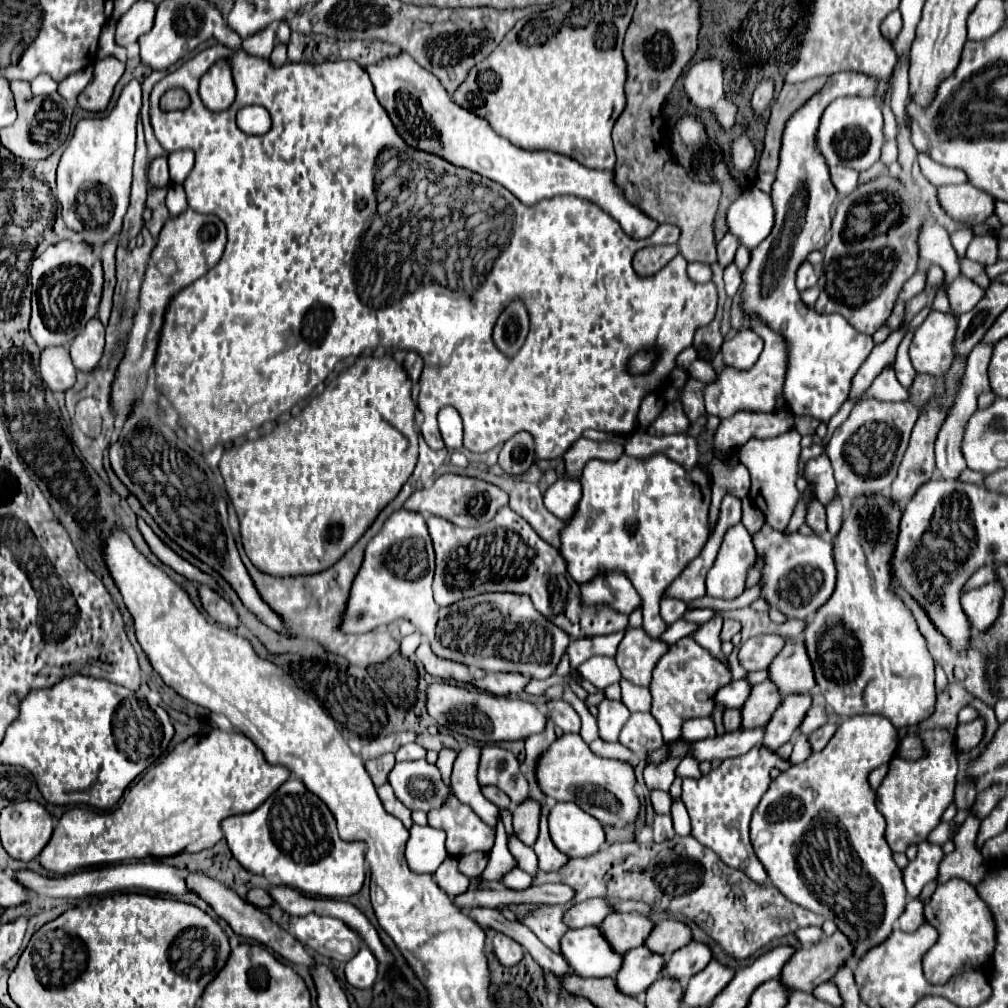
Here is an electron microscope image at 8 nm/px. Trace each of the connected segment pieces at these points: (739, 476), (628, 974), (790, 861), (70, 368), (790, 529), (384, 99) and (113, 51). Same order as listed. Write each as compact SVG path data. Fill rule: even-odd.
M714 459L710 463L710 483L712 483L710 529L712 529L714 523L716 523L716 517L718 517L720 501L724 499L724 495L728 495L728 491L732 491L732 495L736 495L738 499L742 499L742 497L748 495L748 489L750 489L750 473L740 463L728 465L724 461Z
M636 947L624 953L624 963L616 971L616 987L626 995L640 997L650 983L656 981L664 967L664 957L648 951L646 947Z
M856 715L842 721L824 751L812 753L806 761L792 765L770 783L770 789L758 803L750 823L752 847L766 867L772 885L790 901L834 921L838 929L852 939L854 961L892 935L894 925L908 903L900 869L894 863L884 837L884 817L874 803L876 793L868 785L868 773L878 765L888 763L896 755L898 745L898 729L882 715ZM820 823L826 829L826 839L804 839L806 833Z
M48 347L40 353L40 375L52 391L66 391L74 385L76 367L66 347Z
M798 507L788 523L788 527L782 531L782 533L794 533L800 525L804 525L804 515L806 515L806 507Z
M402 53L400 57L384 59L376 65L366 67L366 71L370 73L380 105L390 115L398 135L410 147L440 155L456 167L464 167L496 181L526 205L536 205L542 199L552 199L558 195L576 195L602 207L622 225L624 233L632 239L646 239L656 231L658 223L640 213L624 199L624 195L620 195L620 189L612 181L612 171L586 169L584 165L560 153L526 151L512 145L508 139L492 131L492 127L484 119L480 119L472 111L458 107L444 91L440 81L430 71L422 69L410 55Z
M110 19L106 25L104 25L104 31L100 35L100 47L98 47L98 57L104 57L104 55L118 55L118 59L126 59L126 47L118 45L116 43L116 19Z

